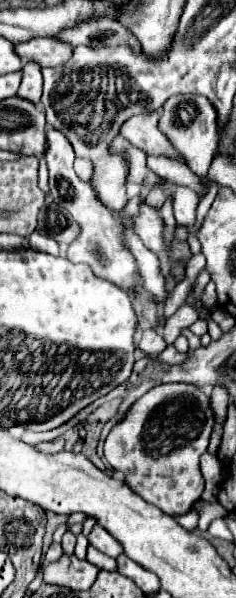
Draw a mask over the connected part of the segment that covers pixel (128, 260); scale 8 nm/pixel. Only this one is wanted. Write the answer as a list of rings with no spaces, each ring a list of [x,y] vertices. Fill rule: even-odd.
[[[47,128],[47,150],[45,150],[45,160],[49,166],[49,192],[55,204],[63,206],[69,214],[73,214],[75,222],[79,224],[81,232],[75,238],[75,242],[69,244],[67,248],[67,258],[71,262],[83,262],[87,264],[95,276],[119,286],[131,296],[137,296],[143,286],[141,286],[141,276],[139,268],[135,262],[135,256],[129,252],[125,244],[125,226],[121,222],[121,216],[115,214],[111,208],[107,208],[93,186],[89,182],[79,180],[79,176],[73,170],[73,160],[75,152],[71,142],[55,128]]]

